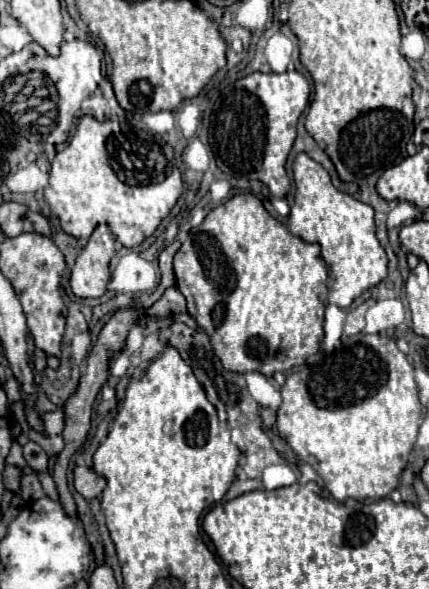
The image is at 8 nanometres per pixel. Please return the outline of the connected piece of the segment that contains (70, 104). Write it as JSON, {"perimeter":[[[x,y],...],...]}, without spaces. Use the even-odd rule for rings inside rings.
{"perimeter":[[[71,40],[71,42],[61,44],[61,54],[57,58],[49,56],[47,52],[39,54],[39,70],[47,74],[47,82],[51,82],[51,86],[55,86],[55,94],[59,94],[59,98],[55,98],[55,110],[59,110],[59,122],[55,122],[55,130],[51,130],[51,138],[45,140],[58,145],[67,140],[69,130],[79,116],[81,102],[97,90],[97,82],[103,78],[101,76],[101,56],[91,42]]]}

